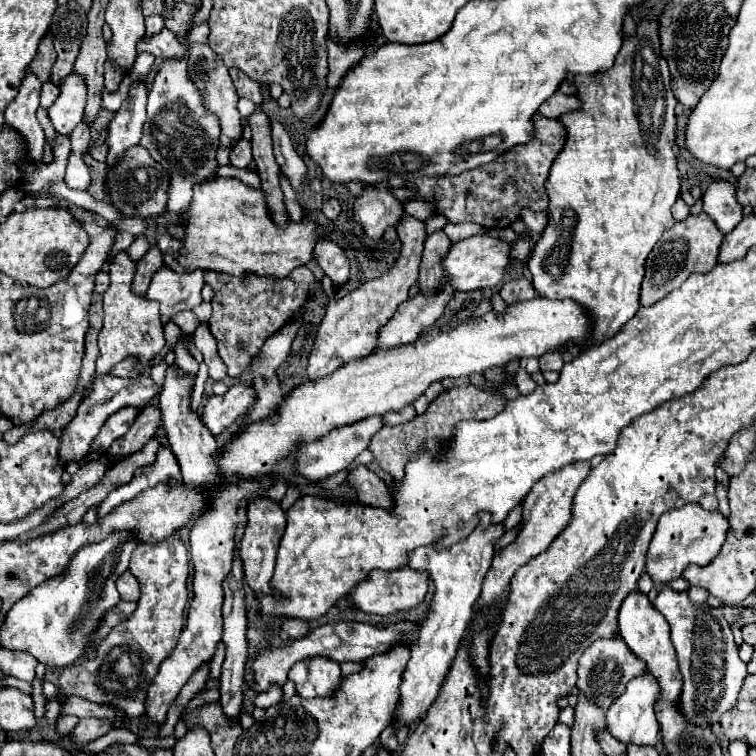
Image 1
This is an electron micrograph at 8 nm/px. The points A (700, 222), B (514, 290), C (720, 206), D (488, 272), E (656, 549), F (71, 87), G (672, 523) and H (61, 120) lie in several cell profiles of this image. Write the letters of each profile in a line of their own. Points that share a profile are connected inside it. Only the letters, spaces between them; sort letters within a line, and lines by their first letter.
A
B
C
D
E G
F H

